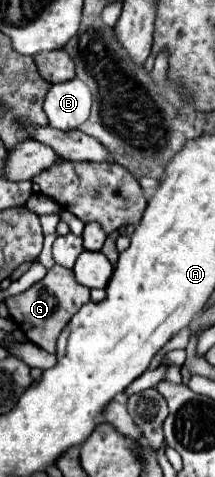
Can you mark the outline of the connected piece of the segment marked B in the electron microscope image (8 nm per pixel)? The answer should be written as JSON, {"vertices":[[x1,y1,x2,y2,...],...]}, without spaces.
{"vertices":[[71,79,63,83,55,83,47,95,43,105,49,125,61,131,77,129,85,119,89,119,91,111,91,91,81,79]]}

